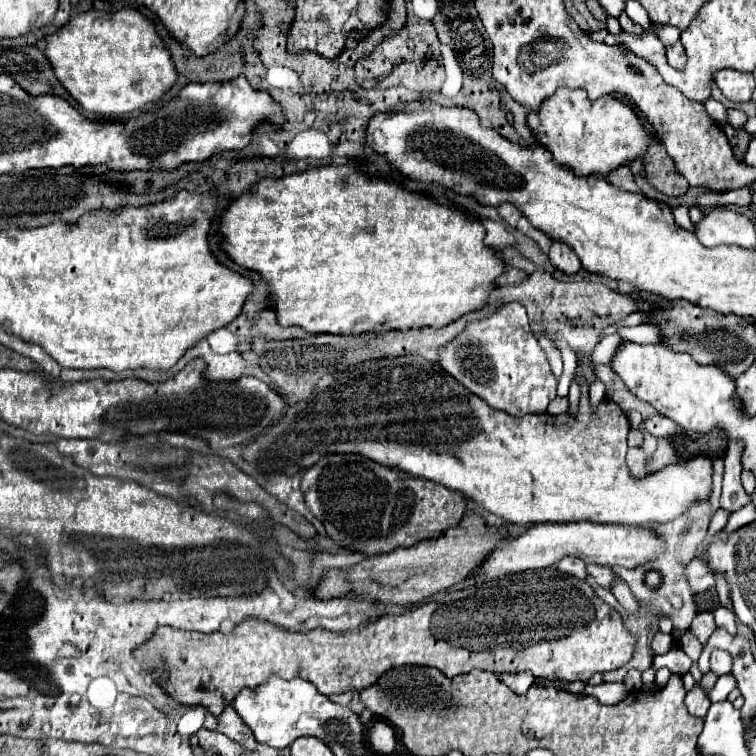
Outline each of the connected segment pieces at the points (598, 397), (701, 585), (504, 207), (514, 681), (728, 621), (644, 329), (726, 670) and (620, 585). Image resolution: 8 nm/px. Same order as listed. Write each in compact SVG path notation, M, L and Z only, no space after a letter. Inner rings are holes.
M596 380L592 386L590 386L590 406L596 408L602 400L604 400L604 384L600 380Z
M698 558L690 560L684 566L684 574L692 592L704 592L714 586L714 576L710 574L710 570L706 570L706 564L702 564L702 560Z
M510 202L500 204L500 206L498 206L498 212L500 212L500 216L502 216L510 226L516 226L516 222L522 218L522 212L520 212L514 204L510 204Z
M498 674L498 678L516 694L526 694L526 690L534 684L534 678L530 674Z
M716 608L714 610L714 618L716 618L716 626L720 626L724 630L730 630L728 634L736 636L736 616L734 616L732 610L728 610L728 608Z
M640 324L634 328L622 328L618 334L624 340L636 342L636 344L664 344L664 336L660 336L660 330L654 324Z
M714 650L710 656L710 670L716 676L730 674L730 654L726 654L724 650Z
M618 578L618 582L614 584L614 596L620 600L620 604L622 604L622 606L624 606L628 612L634 612L634 610L638 608L636 598L632 596L630 588L626 586L626 582L622 582L620 578Z

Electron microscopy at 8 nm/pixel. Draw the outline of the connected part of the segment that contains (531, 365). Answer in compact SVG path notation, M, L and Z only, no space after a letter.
M518 302L504 304L494 316L468 324L458 338L440 350L440 364L472 394L510 416L546 412L548 402L557 396L556 376L528 326L524 306Z

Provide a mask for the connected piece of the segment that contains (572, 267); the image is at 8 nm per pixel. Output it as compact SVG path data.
M552 240L552 246L550 246L548 256L550 256L554 268L564 270L566 274L576 274L582 268L576 252L566 242L562 242L562 240L560 242L558 240Z

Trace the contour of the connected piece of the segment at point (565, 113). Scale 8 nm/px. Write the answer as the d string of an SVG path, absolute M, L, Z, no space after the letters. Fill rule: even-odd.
M558 90L544 102L544 106L540 106L540 112L528 112L528 126L532 128L538 142L554 154L554 160L570 166L578 176L608 176L620 166L628 166L632 160L644 160L648 148L660 140L658 132L654 128L648 130L642 122L642 116L624 100L618 100L612 94L588 100L584 90Z

